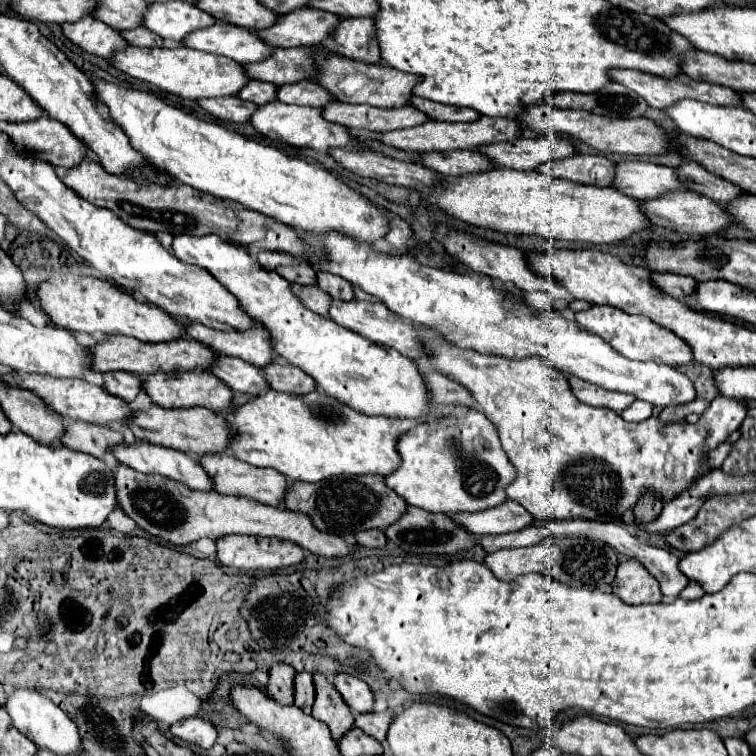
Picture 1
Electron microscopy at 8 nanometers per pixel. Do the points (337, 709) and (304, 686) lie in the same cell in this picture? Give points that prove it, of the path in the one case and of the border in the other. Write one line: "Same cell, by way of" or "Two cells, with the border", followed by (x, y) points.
Two cells, with the border (311, 715), (312, 707), (316, 700), (315, 678), (313, 678), (313, 674)

